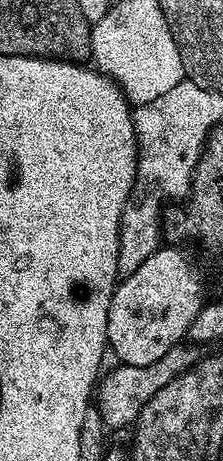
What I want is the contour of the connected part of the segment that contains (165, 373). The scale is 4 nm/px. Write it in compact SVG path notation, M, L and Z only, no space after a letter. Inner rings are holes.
M182 342L171 346L171 350L167 350L167 354L163 354L163 358L159 358L159 362L151 362L151 366L131 366L118 363L115 370L104 373L100 377L99 387L95 392L95 406L101 411L106 429L125 427L128 429L130 426L136 425L143 406L147 406L147 402L151 402L151 398L155 398L155 394L159 394L159 390L163 390L163 386L167 386L167 382L171 382L175 378L179 378L179 374L191 370L191 366L200 362L202 355L202 349L198 345L192 342Z

